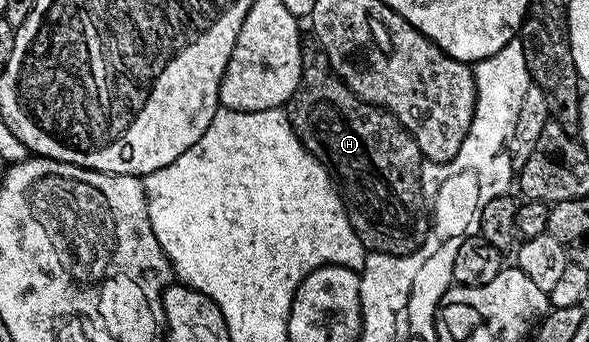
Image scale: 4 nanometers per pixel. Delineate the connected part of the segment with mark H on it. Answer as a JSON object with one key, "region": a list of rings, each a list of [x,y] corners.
{"region":[[[317,47],[303,48],[302,78],[284,108],[292,131],[301,139],[303,147],[329,169],[330,180],[342,196],[348,219],[367,251],[403,257],[420,248],[430,234],[432,217],[428,212],[428,197],[422,194],[424,158],[409,131],[388,110],[359,99],[337,77],[325,53]]]}

